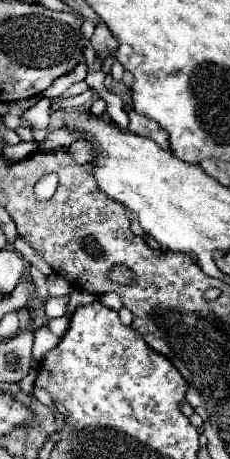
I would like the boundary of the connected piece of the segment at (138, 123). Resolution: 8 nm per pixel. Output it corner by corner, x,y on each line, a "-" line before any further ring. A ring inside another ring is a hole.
128,110
128,116
130,116
130,126
128,130
140,134
140,136
148,136
152,138
156,144
160,144
164,150
170,150
168,148
168,132
164,132
154,120
150,118
144,118
140,114
136,114
134,110

